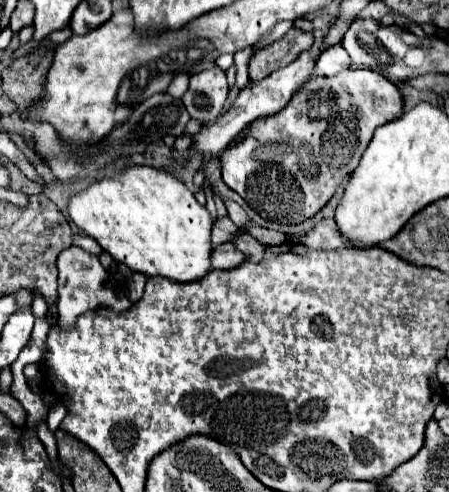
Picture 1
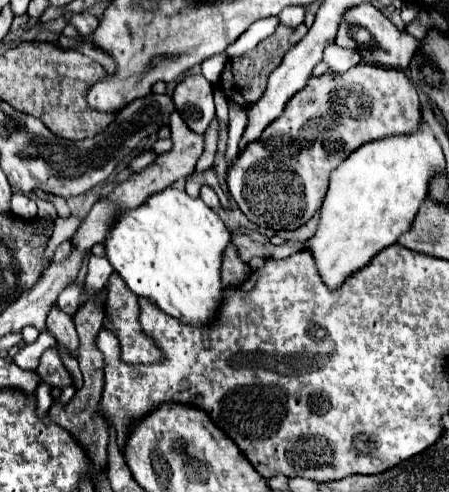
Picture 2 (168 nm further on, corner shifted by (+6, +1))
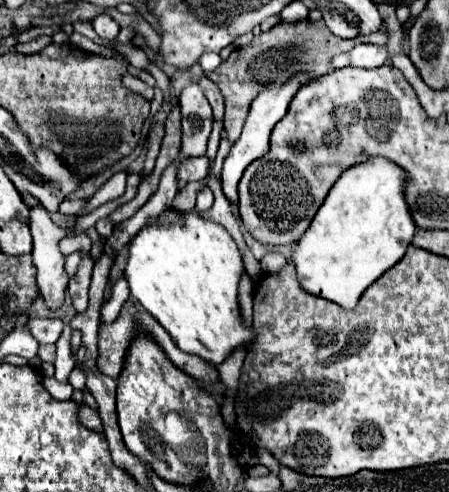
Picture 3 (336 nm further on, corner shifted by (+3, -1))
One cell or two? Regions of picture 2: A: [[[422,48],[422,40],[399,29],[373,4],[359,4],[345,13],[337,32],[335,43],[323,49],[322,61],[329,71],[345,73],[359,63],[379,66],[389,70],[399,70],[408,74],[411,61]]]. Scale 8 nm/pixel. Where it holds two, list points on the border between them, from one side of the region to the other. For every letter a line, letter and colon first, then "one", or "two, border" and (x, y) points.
A: two, border (334, 43), (354, 51), (362, 62)

